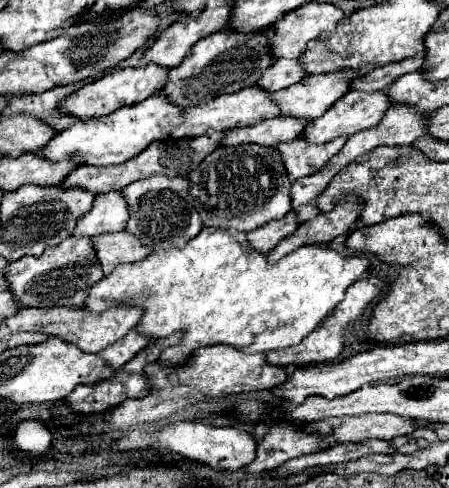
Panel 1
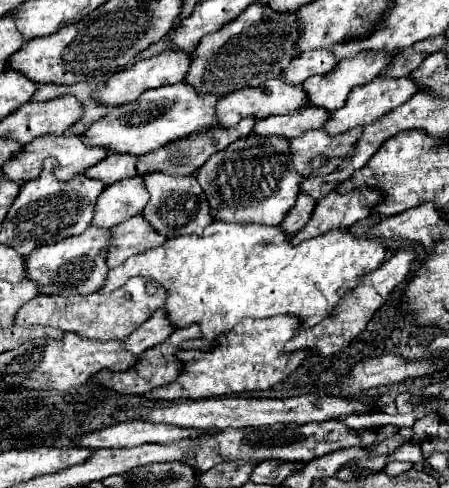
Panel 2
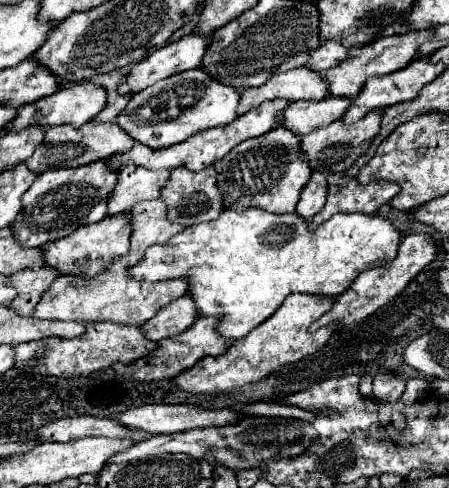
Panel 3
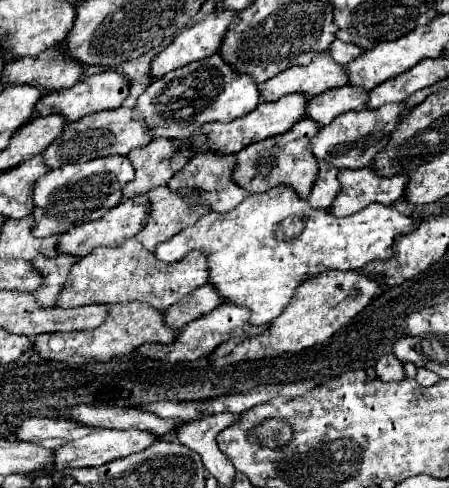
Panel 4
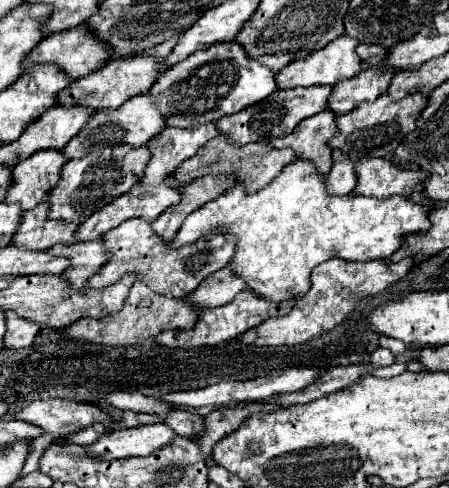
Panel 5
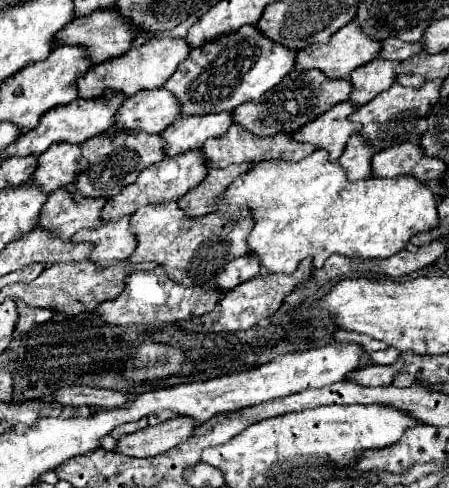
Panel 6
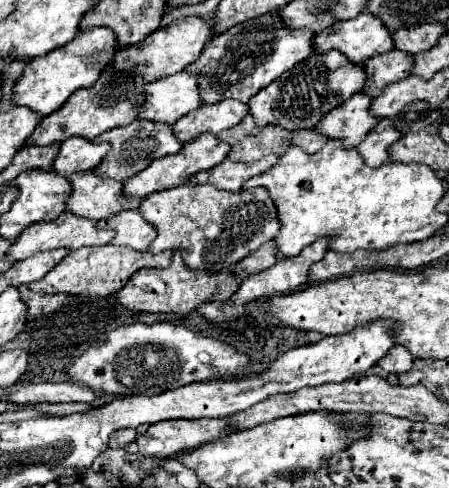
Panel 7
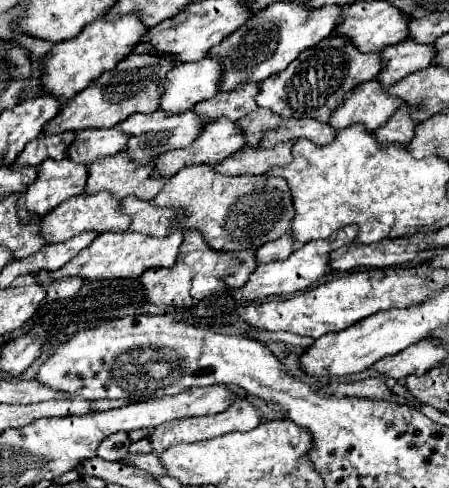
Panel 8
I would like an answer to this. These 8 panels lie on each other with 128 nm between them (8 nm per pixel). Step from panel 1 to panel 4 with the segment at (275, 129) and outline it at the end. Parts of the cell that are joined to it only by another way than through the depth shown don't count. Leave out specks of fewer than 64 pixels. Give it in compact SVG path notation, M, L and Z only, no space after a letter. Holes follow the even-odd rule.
M344 84L338 88L330 88L324 94L312 96L306 108L306 116L320 122L320 126L330 124L336 116L348 110L360 110L368 102L368 92L362 86Z

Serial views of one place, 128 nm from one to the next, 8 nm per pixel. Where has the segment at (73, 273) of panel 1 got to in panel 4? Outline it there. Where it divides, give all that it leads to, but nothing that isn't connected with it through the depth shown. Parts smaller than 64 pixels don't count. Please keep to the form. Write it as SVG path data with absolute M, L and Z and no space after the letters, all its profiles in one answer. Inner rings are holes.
M140 194L140 196L134 196L134 198L126 198L118 206L110 208L100 220L84 222L84 224L64 232L60 236L58 248L60 248L60 252L68 252L68 254L74 254L74 256L86 256L96 246L118 244L120 240L126 240L128 236L136 236L144 228L148 214L150 214L150 200L148 200L146 194Z

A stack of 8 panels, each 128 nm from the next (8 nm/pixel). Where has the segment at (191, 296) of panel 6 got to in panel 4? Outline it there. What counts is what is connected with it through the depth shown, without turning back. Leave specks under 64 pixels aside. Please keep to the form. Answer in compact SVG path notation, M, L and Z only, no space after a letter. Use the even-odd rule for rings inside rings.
M126 302L126 304L114 304L108 310L108 318L104 324L100 324L94 330L82 330L82 332L52 332L52 334L40 334L34 340L34 348L40 352L46 360L62 360L72 366L80 366L88 360L110 360L112 356L124 356L134 352L144 342L160 342L170 344L178 336L178 330L164 324L164 312L158 312L150 304L144 302Z

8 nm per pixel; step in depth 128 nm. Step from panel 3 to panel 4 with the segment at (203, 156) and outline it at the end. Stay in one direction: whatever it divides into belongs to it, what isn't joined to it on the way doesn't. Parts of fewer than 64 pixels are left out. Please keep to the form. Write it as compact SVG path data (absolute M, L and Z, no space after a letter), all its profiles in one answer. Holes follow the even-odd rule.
M290 94L290 96L282 96L276 102L260 102L248 116L240 116L240 118L236 118L232 122L226 122L226 124L224 122L204 124L204 128L200 128L194 134L194 138L200 136L200 134L208 136L202 150L214 150L214 152L220 152L220 154L236 154L242 148L246 148L248 144L254 144L254 142L266 140L270 136L278 136L278 134L288 132L304 116L308 100L310 100L310 96L306 96L306 94Z

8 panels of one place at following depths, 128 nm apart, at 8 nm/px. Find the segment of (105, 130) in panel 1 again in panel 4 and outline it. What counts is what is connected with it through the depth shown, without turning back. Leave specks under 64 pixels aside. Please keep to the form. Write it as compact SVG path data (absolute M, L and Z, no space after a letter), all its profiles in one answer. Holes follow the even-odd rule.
M212 54L210 58L196 60L154 80L134 108L136 116L144 116L144 120L152 124L152 138L190 138L196 128L200 130L212 120L232 122L234 118L246 116L258 102L260 86L254 76L236 72L220 54Z

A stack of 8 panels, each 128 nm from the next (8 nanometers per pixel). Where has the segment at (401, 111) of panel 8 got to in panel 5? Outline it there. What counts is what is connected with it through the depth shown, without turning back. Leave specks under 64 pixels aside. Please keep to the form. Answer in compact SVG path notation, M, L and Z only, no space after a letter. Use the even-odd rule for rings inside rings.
M332 150L334 166L328 174L328 192L332 194L352 194L356 188L356 160L342 150Z

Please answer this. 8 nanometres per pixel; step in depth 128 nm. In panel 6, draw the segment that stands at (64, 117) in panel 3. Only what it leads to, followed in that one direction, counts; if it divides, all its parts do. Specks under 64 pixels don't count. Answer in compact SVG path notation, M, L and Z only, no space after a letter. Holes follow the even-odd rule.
M152 36L142 46L134 46L126 54L122 54L118 58L110 58L106 62L94 64L90 68L90 72L80 78L80 84L78 84L80 98L100 96L100 92L104 92L104 88L114 88L114 90L120 90L120 92L130 94L130 96L140 92L140 90L160 88L176 72L178 64L182 64L188 58L190 50L192 48L190 48L190 44L184 38Z

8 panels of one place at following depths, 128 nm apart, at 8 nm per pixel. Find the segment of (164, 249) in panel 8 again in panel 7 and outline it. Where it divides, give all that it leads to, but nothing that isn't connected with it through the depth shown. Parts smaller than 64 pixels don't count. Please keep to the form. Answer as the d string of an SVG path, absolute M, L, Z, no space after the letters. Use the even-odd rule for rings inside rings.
M114 244L86 246L86 248L72 250L54 270L50 270L44 278L32 282L30 288L36 292L48 292L48 294L66 292L66 294L80 294L80 296L108 296L124 288L130 276L140 268L168 268L172 254L174 254L172 250L152 254L146 250L134 250L126 246L114 246Z

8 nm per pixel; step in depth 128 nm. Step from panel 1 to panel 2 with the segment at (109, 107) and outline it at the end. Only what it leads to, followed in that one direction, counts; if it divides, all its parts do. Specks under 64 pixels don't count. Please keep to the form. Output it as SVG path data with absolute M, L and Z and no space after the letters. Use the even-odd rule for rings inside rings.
M164 50L158 56L152 56L152 58L146 58L146 60L138 60L134 66L116 72L108 82L98 86L96 100L100 104L110 104L110 106L128 104L128 102L136 100L142 92L146 92L150 88L182 82L186 72L188 72L188 66L190 66L190 54L186 54L184 50Z

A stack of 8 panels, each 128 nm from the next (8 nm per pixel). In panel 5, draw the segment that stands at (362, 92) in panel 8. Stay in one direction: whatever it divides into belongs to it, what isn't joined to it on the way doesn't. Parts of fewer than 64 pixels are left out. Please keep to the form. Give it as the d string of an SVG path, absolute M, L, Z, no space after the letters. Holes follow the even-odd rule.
M332 110L318 112L308 120L302 120L292 134L286 138L272 138L270 144L274 148L292 148L296 150L298 158L308 158L316 164L320 174L328 174L332 168L332 148L328 142L338 136L336 114Z

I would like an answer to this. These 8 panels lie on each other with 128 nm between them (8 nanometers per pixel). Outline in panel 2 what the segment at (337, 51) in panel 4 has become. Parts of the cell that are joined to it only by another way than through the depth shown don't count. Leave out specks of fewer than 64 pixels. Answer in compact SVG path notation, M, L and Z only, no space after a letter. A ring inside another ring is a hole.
M310 50L310 52L296 56L296 60L292 60L292 64L284 72L284 80L288 80L290 84L302 84L304 80L308 80L314 74L330 72L336 64L338 64L338 60L336 60L334 52Z

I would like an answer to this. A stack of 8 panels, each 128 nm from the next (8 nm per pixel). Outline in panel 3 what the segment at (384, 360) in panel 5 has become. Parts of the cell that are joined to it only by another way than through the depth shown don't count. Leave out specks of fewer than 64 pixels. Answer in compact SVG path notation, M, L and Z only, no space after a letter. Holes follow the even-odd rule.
M380 374L374 378L374 394L382 396L384 400L392 402L392 400L398 400L402 396L406 388L406 380L400 376L400 374Z

